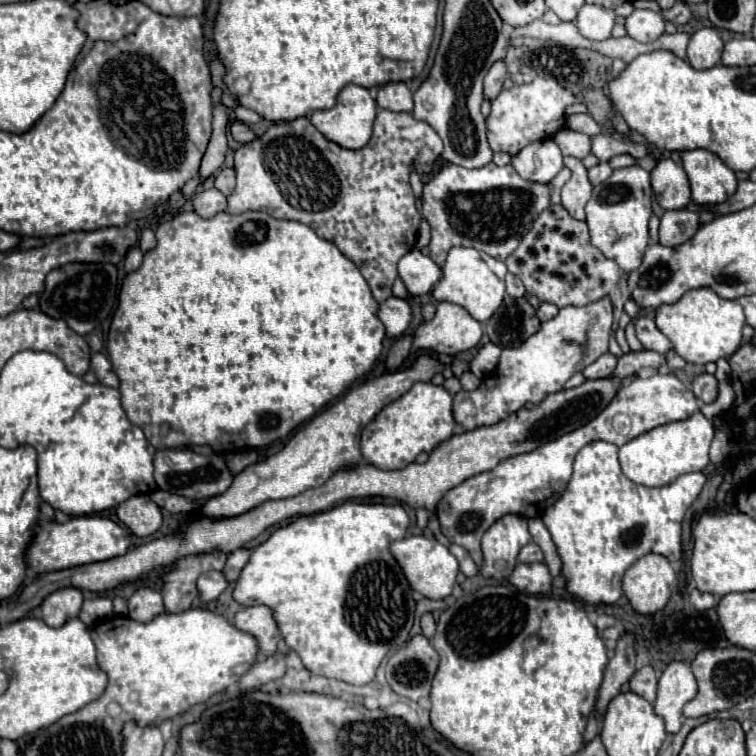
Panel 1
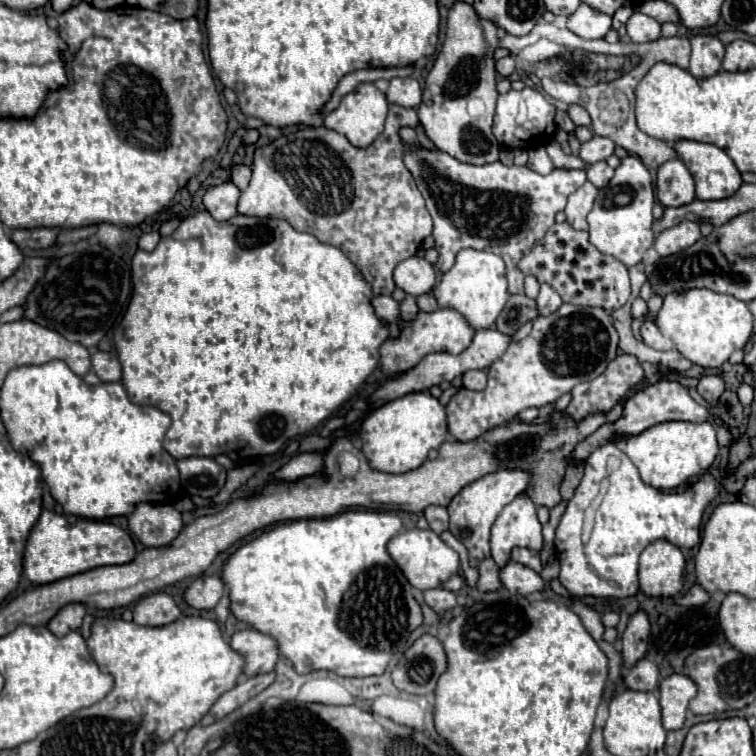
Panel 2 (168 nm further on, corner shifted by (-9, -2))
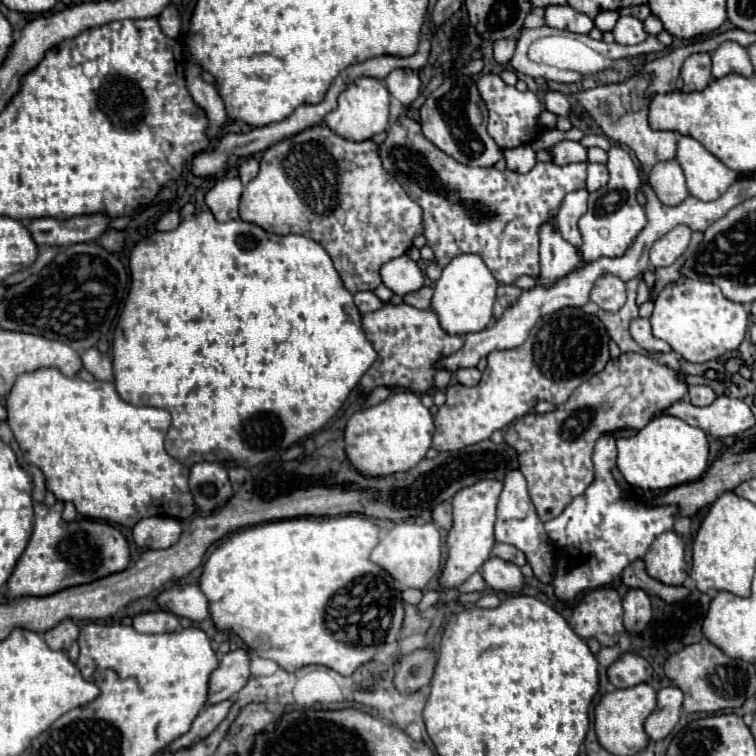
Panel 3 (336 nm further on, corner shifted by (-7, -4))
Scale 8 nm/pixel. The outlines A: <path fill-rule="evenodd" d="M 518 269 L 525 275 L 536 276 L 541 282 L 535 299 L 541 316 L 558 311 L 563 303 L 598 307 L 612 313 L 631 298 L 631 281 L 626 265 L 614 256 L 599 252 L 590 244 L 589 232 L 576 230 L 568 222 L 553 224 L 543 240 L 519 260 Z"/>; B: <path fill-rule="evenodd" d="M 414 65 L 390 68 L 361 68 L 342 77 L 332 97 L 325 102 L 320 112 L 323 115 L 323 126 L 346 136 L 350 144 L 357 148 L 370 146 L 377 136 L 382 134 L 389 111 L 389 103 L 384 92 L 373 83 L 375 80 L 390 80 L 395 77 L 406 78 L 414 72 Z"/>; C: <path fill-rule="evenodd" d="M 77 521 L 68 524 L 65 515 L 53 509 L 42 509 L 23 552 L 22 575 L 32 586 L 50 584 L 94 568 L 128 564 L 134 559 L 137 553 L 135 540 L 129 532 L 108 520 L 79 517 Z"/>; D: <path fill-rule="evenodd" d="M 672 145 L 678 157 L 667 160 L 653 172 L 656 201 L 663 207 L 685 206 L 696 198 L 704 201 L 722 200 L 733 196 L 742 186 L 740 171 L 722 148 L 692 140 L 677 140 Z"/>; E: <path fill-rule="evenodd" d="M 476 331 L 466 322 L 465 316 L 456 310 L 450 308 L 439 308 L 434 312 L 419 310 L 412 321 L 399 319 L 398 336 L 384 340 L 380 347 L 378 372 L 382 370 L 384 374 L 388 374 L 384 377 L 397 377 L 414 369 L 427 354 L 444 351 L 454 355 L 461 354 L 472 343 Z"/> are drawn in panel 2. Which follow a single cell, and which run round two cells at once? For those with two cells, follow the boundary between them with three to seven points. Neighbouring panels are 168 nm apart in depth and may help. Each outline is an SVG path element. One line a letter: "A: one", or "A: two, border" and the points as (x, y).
A: two, border (541, 283), (546, 282), (563, 302)
B: two, border (372, 82), (360, 83), (353, 90), (349, 91), (336, 107), (323, 115)
C: one
D: two, border (678, 157), (686, 166), (693, 179), (696, 197)
E: one

